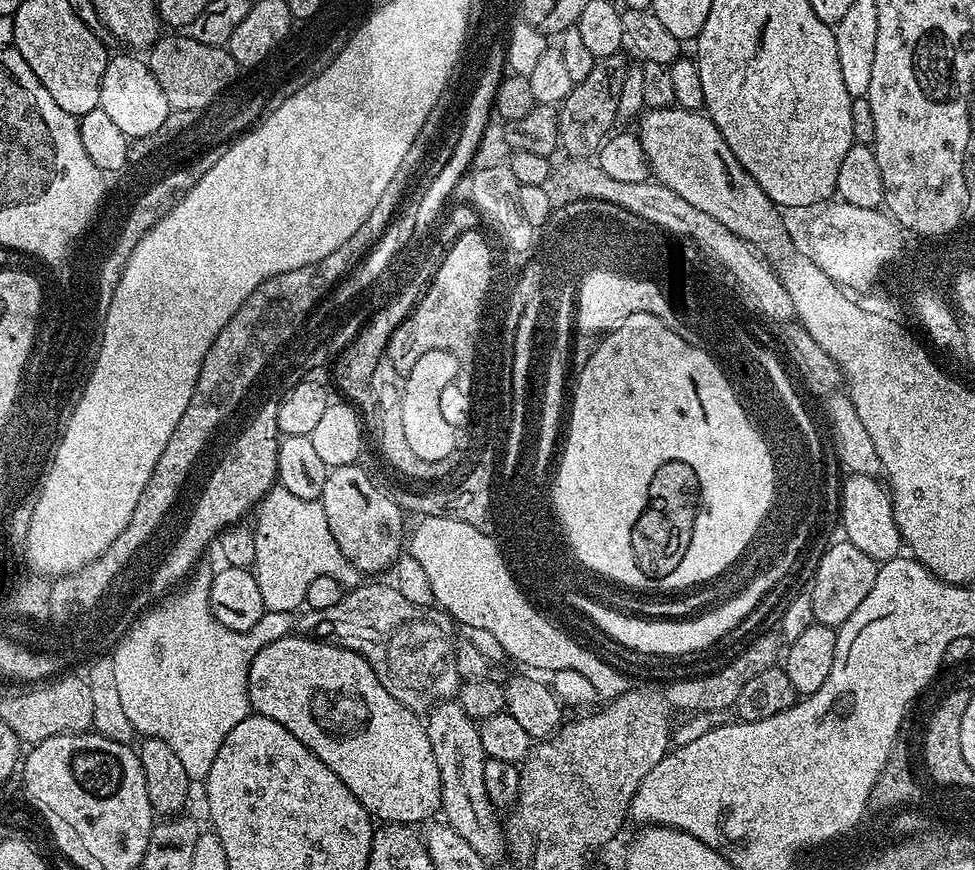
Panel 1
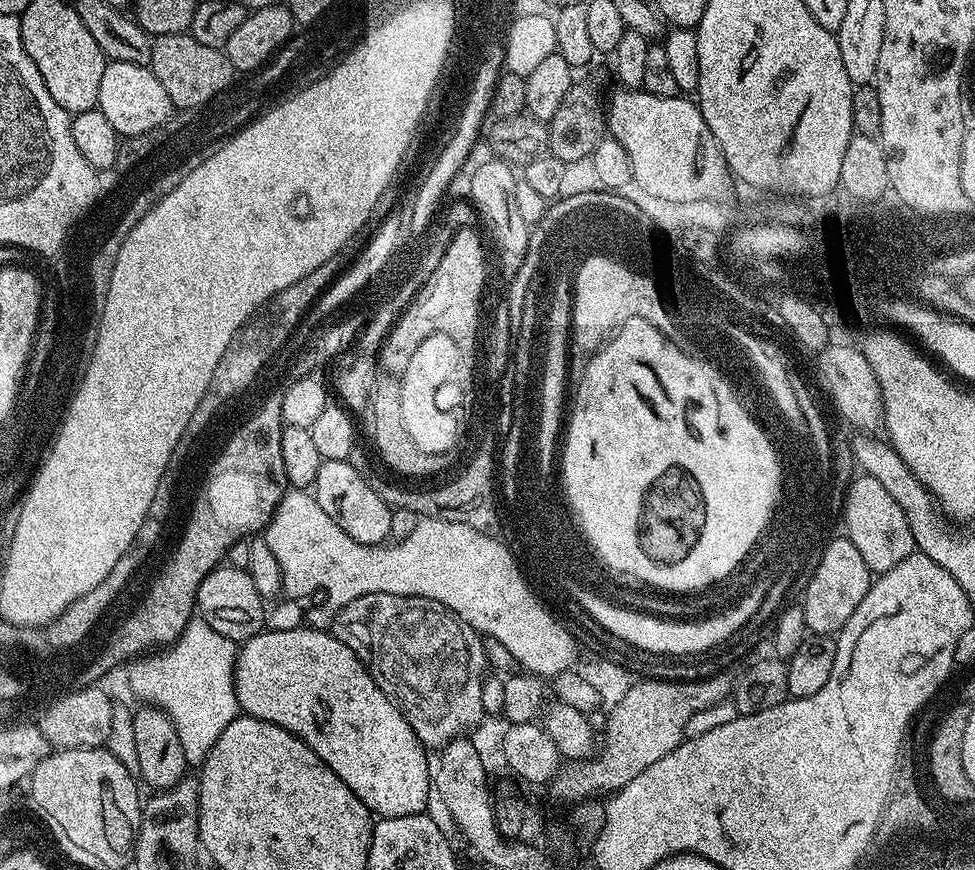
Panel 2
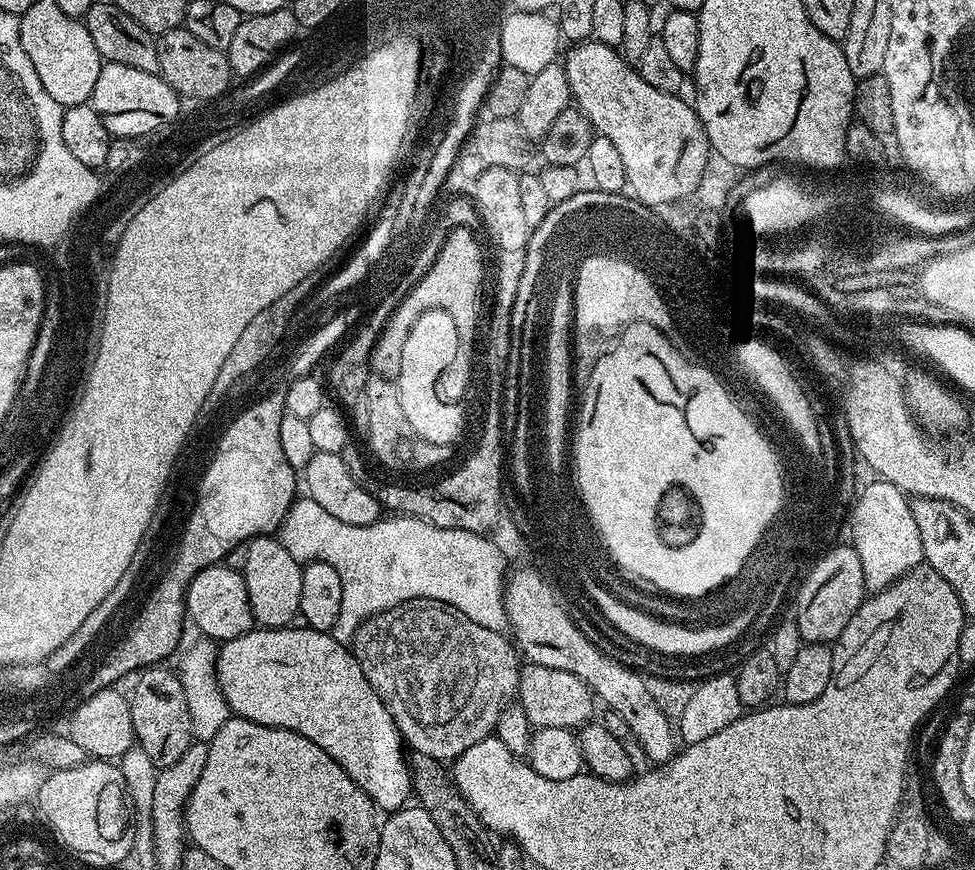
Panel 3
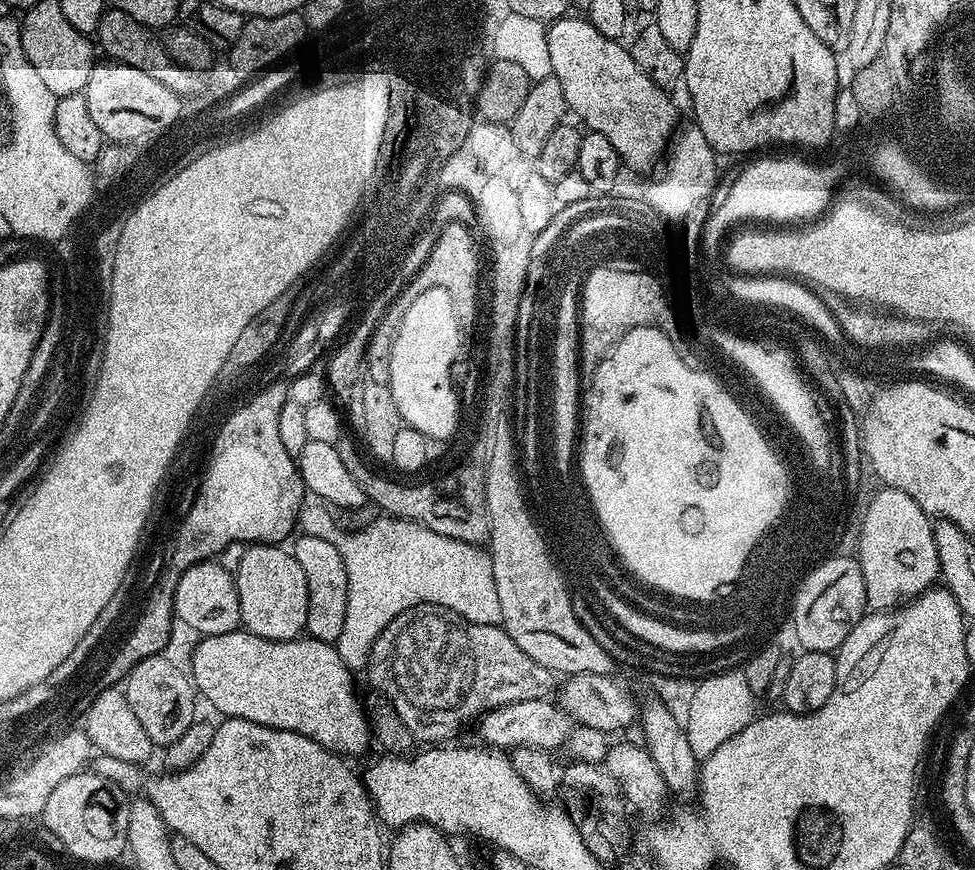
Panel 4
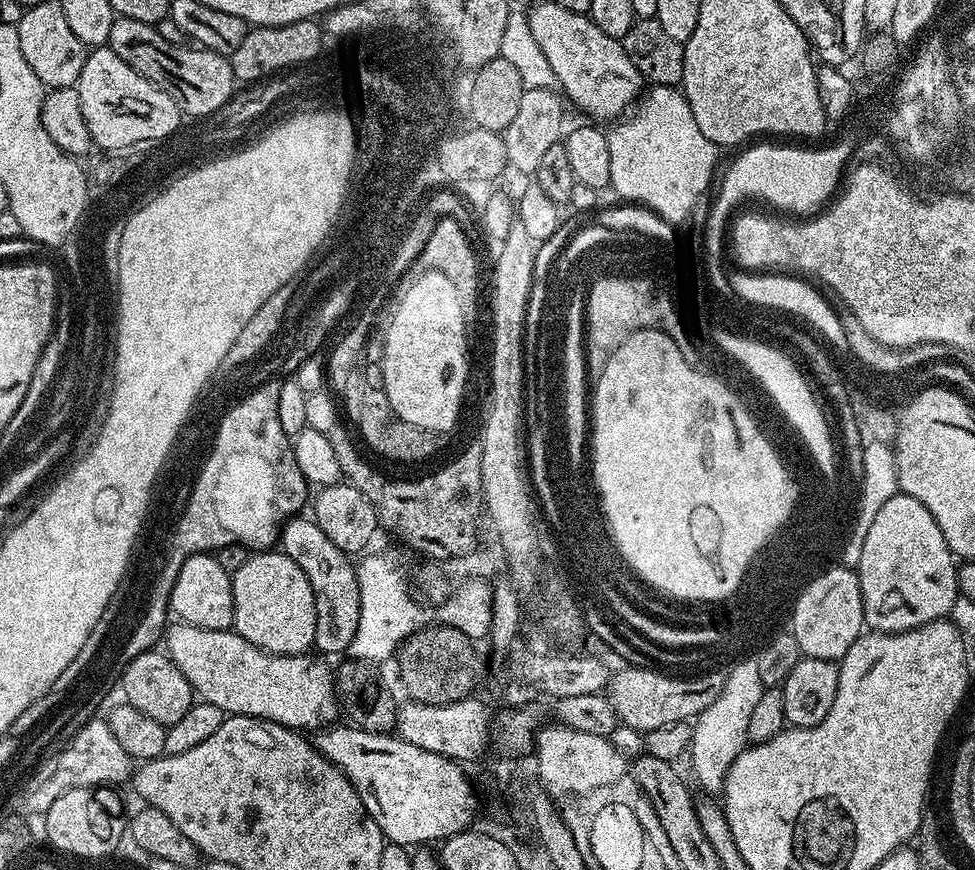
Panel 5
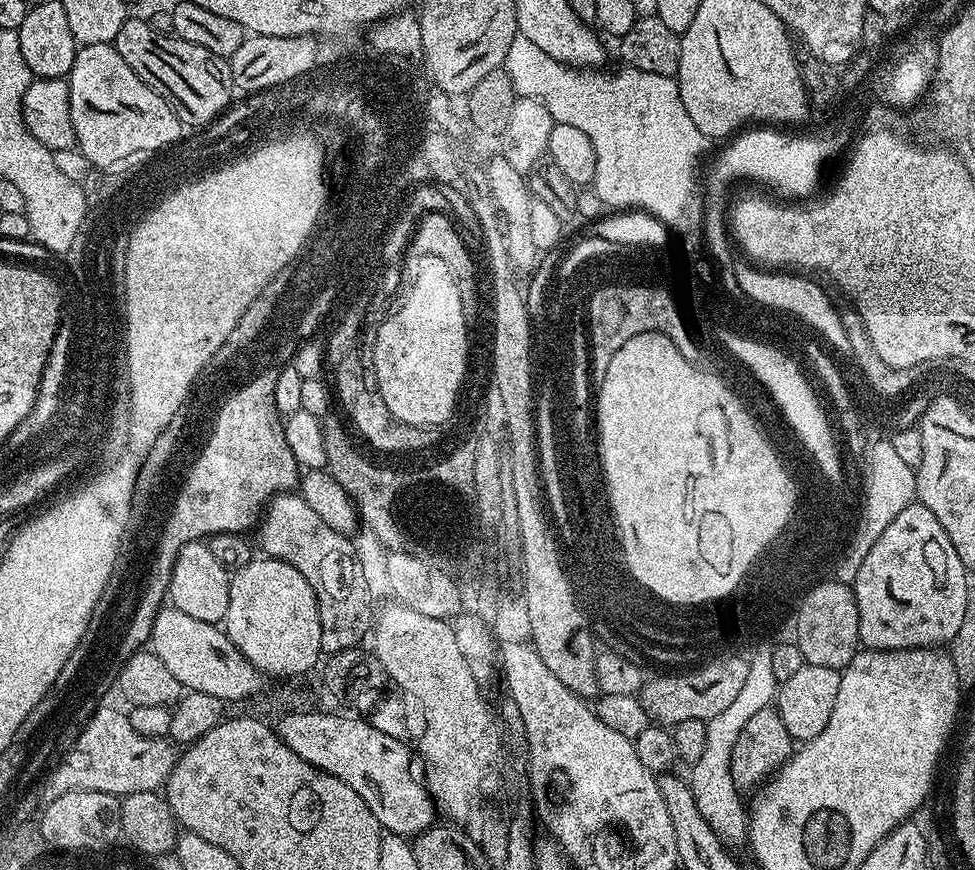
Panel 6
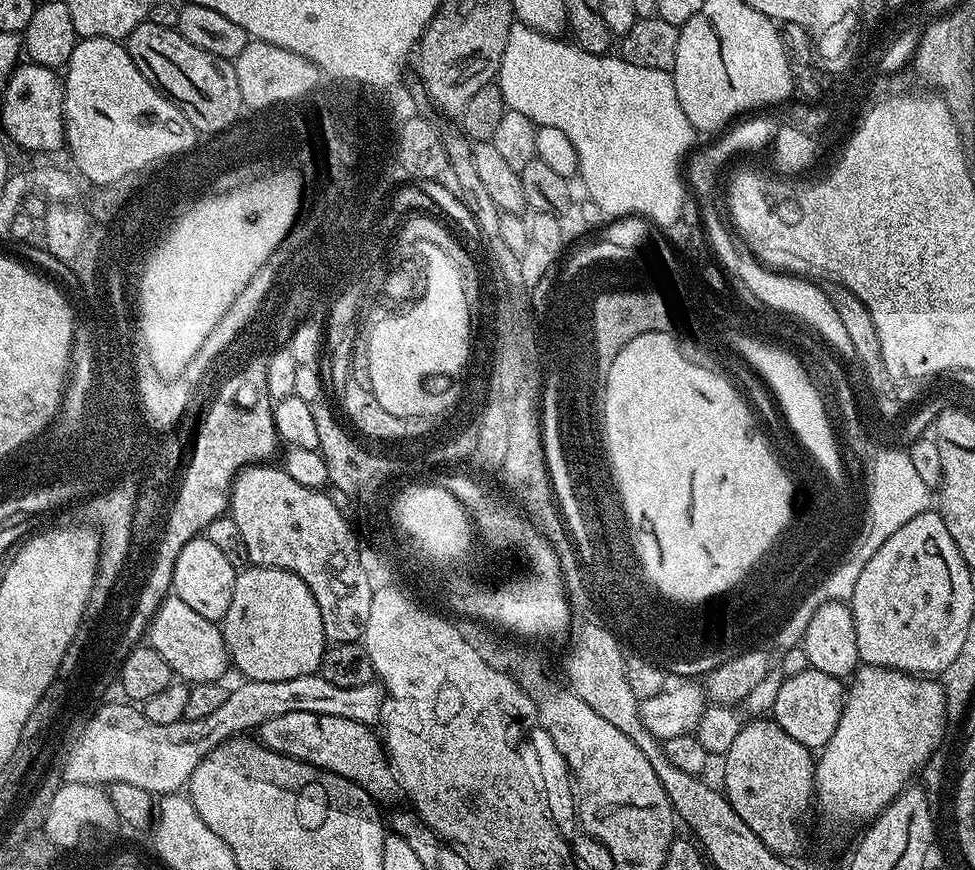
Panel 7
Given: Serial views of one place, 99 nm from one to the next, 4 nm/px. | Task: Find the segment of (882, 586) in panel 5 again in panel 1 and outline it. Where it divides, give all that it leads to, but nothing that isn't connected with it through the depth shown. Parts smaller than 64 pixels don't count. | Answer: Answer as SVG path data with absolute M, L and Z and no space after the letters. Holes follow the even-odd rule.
M848 474L843 477L839 498L839 527L844 527L843 535L862 554L872 560L883 562L901 555L902 541L900 531L892 517L892 499L885 485L875 476ZM880 483L880 484L879 484Z

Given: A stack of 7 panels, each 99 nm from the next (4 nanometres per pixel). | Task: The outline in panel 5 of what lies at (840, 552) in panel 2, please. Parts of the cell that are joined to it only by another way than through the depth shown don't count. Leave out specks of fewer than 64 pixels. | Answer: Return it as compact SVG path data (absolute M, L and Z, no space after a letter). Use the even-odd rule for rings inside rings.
M824 568L818 581L808 585L804 603L794 604L792 608L790 631L801 653L810 658L833 662L843 660L846 650L854 646L865 628L860 577L850 568Z

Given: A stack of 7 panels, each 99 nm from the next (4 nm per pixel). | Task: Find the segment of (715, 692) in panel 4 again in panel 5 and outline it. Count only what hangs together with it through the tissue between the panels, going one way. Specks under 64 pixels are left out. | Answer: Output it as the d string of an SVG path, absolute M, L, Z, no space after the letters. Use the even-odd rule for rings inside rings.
M755 659L740 660L732 669L727 669L718 698L714 698L714 702L710 702L710 706L706 706L706 710L702 710L702 714L695 717L691 725L690 757L692 756L692 776L700 783L700 788L704 791L701 793L723 793L724 779L734 758L738 758L738 754L743 752L749 743L746 726L750 722L754 705L758 703L758 698L762 698L764 689L762 678L758 678Z

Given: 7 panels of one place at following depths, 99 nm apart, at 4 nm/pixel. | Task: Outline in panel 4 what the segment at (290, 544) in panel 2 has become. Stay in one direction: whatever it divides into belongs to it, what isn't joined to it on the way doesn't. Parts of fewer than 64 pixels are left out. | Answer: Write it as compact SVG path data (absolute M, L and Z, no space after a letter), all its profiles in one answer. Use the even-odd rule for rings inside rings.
M312 503L300 510L299 531L306 536L326 538L326 542L333 544L338 554L342 554L348 567L346 626L342 626L338 641L340 656L348 668L367 669L368 656L378 634L382 634L382 630L386 630L386 626L390 626L390 622L398 618L398 614L419 604L440 604L456 612L463 620L469 620L471 624L500 624L502 606L498 606L498 590L494 590L492 558L483 547L446 538L426 526L416 524L413 520L401 520L387 514L381 515L381 520L370 521L365 528L360 528L357 532L343 532L331 516L333 513L323 503Z

